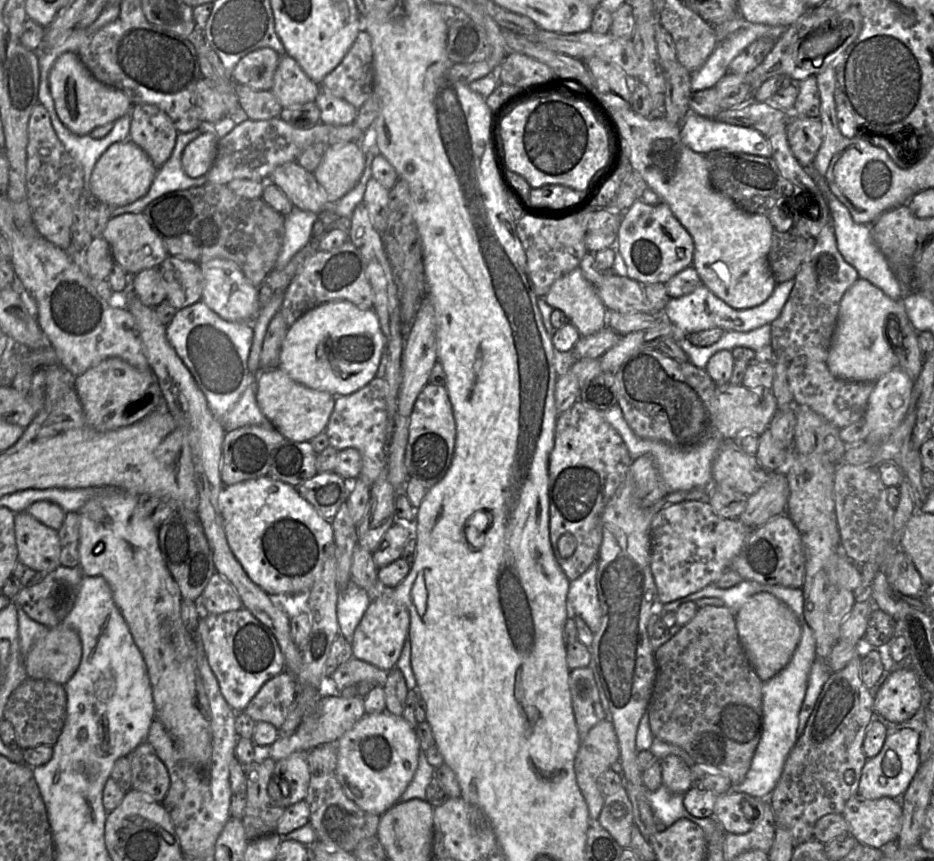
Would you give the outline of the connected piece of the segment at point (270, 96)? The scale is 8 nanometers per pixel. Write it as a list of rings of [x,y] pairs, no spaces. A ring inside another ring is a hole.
[[[237,83],[234,89],[240,107],[251,120],[259,121],[278,117],[283,109],[271,90],[255,91]]]

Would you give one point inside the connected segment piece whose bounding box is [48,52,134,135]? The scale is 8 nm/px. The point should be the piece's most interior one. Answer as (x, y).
(82, 103)

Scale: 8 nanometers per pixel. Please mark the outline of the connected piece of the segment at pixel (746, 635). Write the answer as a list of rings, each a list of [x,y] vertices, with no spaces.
[[[770,593],[753,595],[735,614],[739,640],[762,682],[770,680],[790,662],[801,637],[801,627],[788,606]]]

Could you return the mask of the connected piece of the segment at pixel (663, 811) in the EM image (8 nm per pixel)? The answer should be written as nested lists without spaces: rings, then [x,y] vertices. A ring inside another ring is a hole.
[[[664,785],[659,787],[656,791],[650,791],[647,788],[643,790],[643,796],[646,798],[649,803],[653,814],[667,827],[669,828],[675,822],[681,819],[688,819],[693,822],[693,818],[699,820],[701,818],[697,818],[692,816],[683,805],[684,794],[673,793]]]

